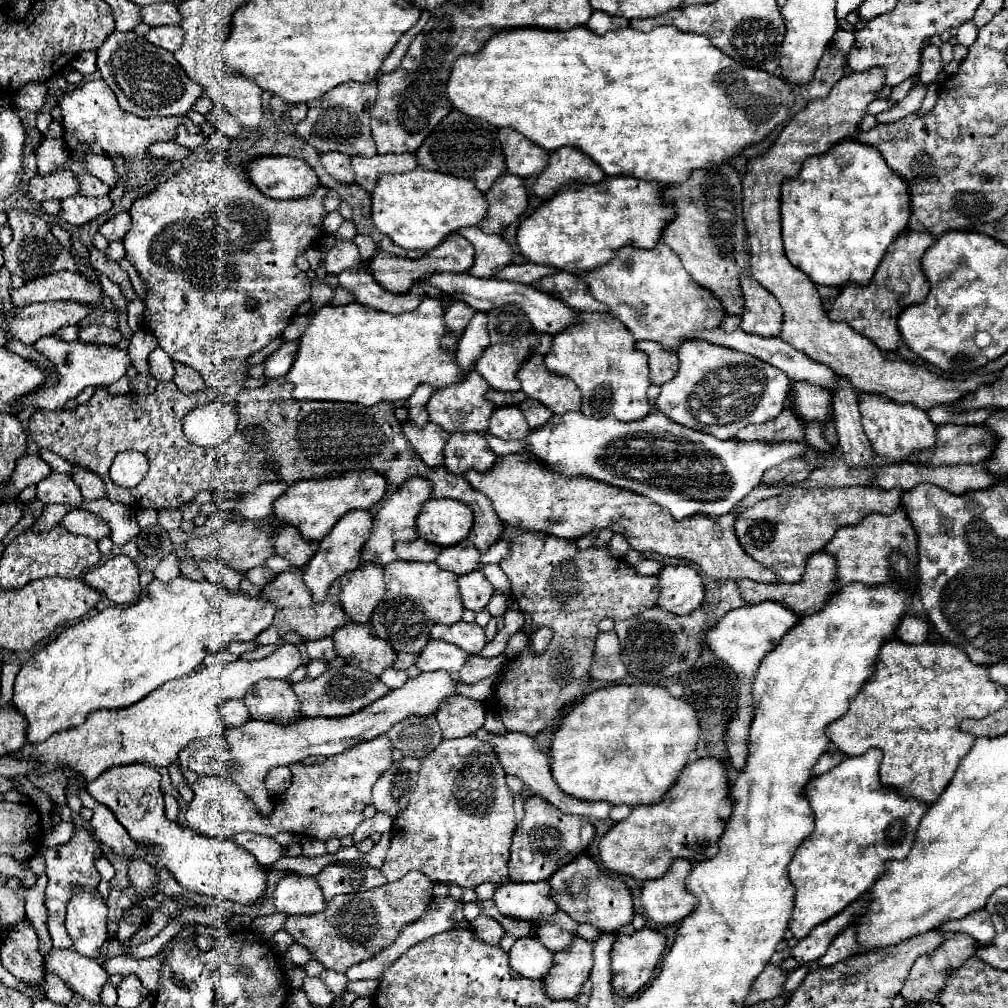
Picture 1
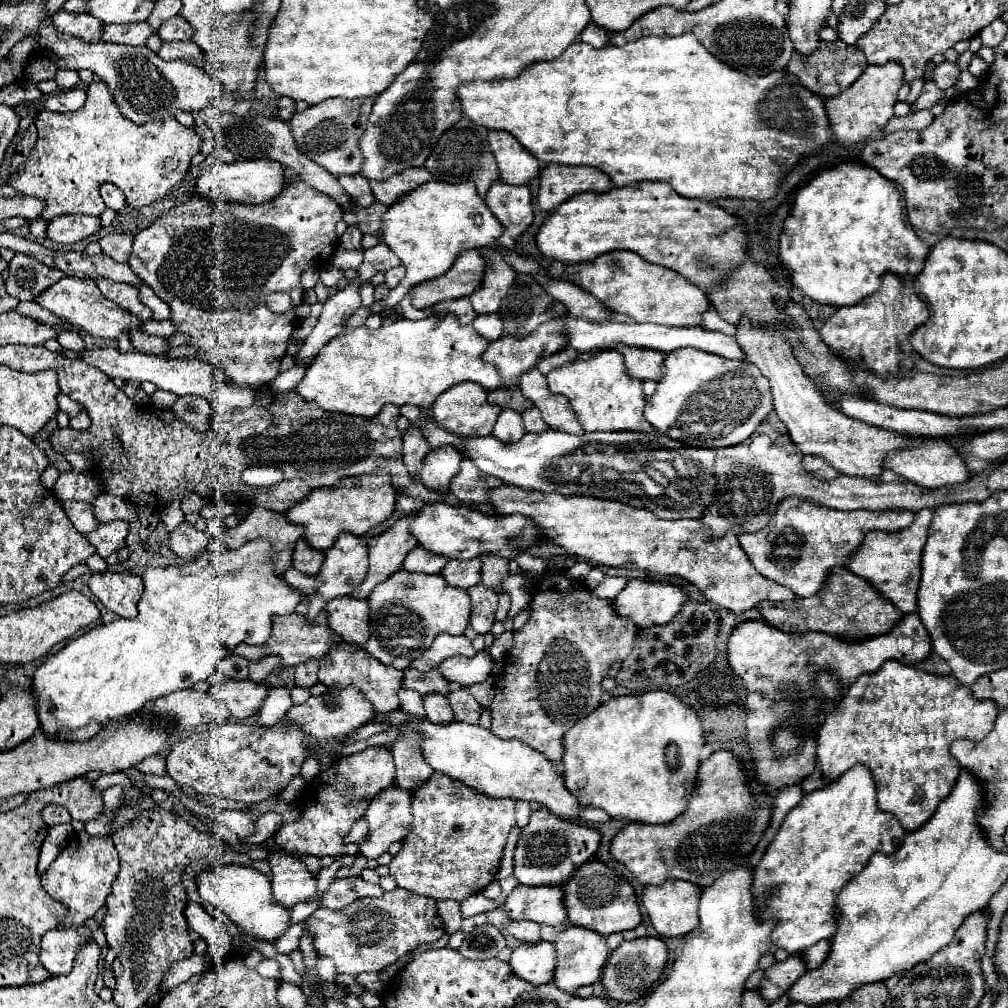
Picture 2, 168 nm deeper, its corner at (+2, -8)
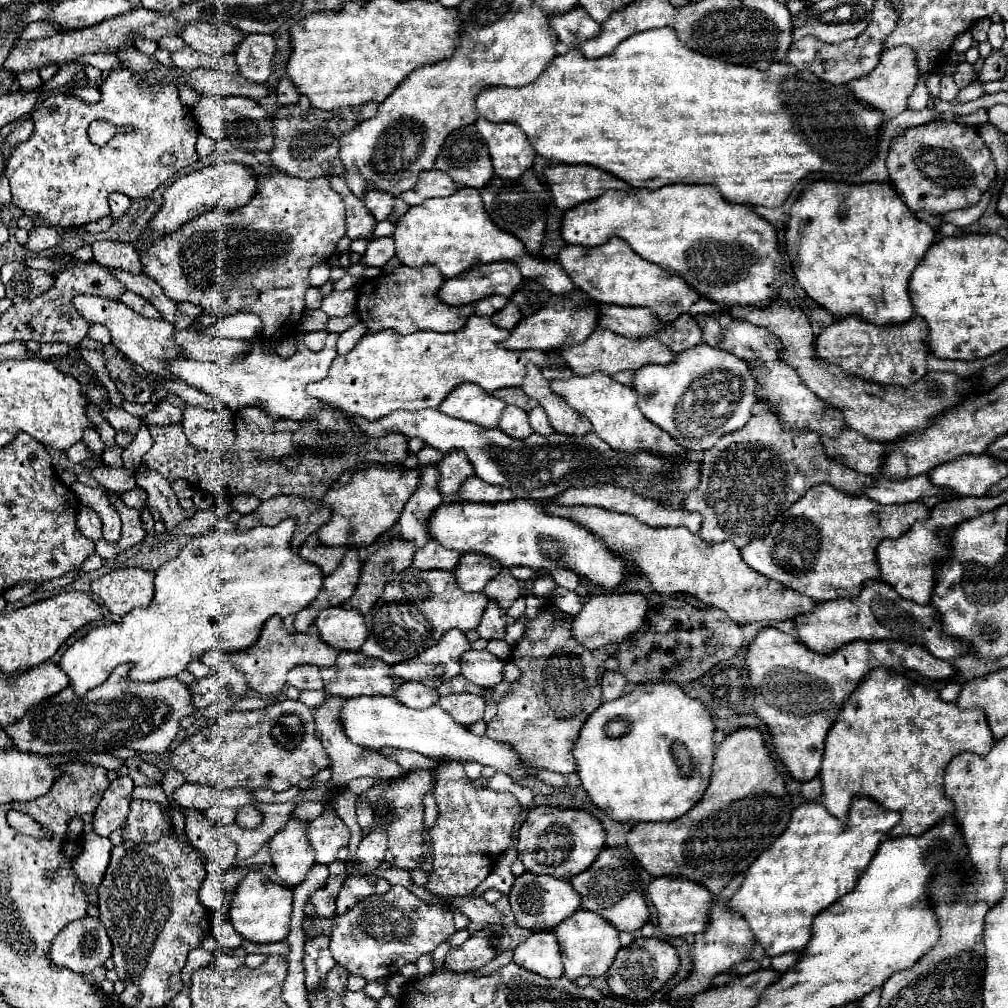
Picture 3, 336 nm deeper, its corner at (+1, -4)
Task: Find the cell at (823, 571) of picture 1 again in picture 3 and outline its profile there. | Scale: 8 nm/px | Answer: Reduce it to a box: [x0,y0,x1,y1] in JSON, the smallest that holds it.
[793,580,967,660]

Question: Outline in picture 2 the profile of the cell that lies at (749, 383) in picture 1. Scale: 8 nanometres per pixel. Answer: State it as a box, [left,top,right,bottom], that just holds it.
[644,348,772,448]

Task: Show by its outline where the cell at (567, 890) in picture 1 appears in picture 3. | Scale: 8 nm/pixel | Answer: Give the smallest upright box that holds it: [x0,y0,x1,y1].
[571,848,649,932]

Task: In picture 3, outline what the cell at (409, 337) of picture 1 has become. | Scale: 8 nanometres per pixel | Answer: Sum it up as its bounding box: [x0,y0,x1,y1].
[307,316,545,422]

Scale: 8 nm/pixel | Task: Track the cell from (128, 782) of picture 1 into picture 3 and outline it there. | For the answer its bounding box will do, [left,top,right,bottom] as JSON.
[229,870,293,942]

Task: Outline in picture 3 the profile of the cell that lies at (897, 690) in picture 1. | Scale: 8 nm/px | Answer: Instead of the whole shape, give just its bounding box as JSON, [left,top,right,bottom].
[821,668,993,836]

